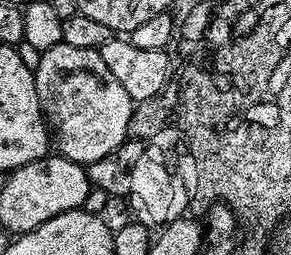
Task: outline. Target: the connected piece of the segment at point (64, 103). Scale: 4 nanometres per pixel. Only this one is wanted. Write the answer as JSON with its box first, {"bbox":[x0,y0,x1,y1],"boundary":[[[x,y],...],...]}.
{"bbox":[35,42,135,166],"boundary":[[[64,42],[51,46],[41,53],[41,61],[35,71],[37,93],[41,103],[41,115],[51,133],[51,144],[60,155],[77,164],[88,166],[103,154],[111,154],[129,136],[129,123],[135,107],[135,101],[119,86],[115,74],[107,70],[100,51],[96,48],[80,48]]]}

